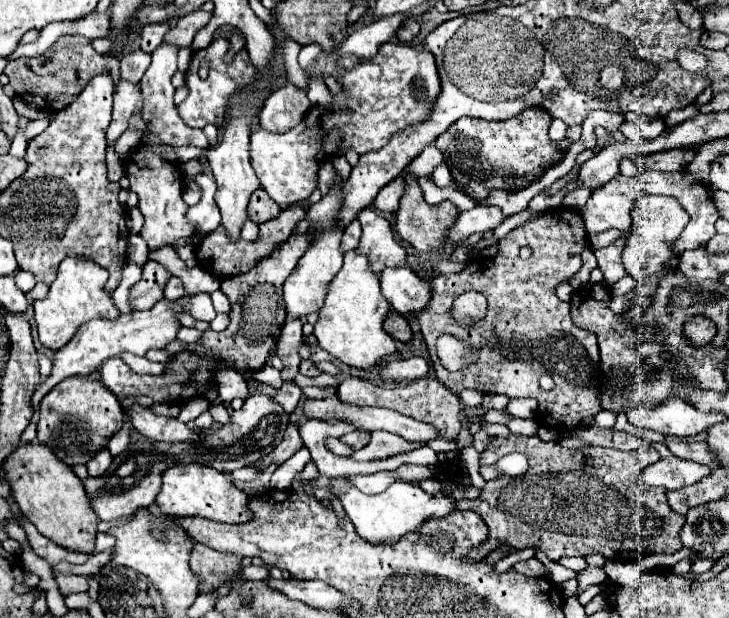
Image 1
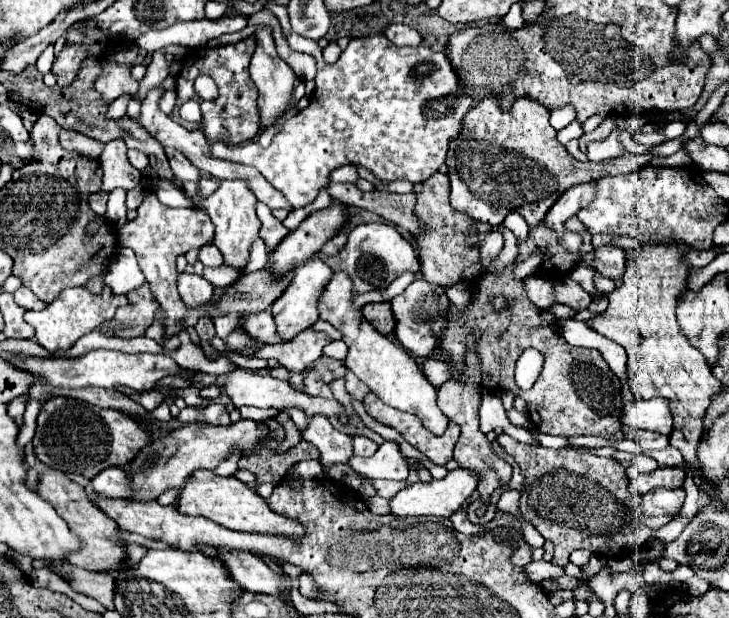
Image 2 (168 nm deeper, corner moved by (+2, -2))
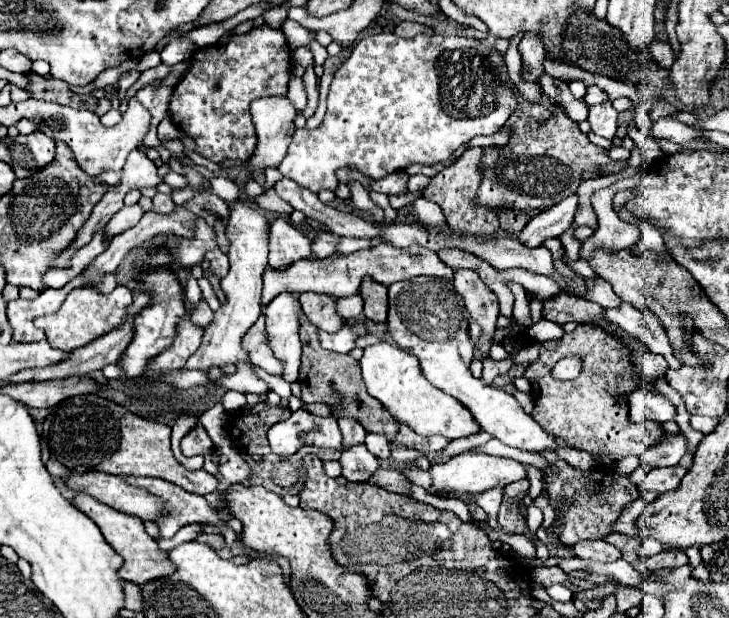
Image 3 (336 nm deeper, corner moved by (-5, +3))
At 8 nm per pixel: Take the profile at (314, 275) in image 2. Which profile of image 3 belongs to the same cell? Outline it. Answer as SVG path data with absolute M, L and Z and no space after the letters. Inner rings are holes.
M281 292L265 308L265 318L267 318L269 346L273 354L285 362L283 378L287 382L295 382L299 360L301 360L301 342L299 342L301 304L299 304L299 298L291 292Z

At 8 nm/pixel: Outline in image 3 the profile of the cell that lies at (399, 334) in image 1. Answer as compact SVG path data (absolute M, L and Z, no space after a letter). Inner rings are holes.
M365 278L359 290L361 298L365 300L365 316L373 322L385 322L387 320L387 288Z

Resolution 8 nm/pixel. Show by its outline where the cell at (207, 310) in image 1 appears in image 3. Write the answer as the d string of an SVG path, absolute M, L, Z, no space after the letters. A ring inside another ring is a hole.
M381 242L379 246L371 250L359 250L349 256L327 256L327 258L307 258L297 260L289 264L287 268L267 268L263 274L263 300L261 306L265 308L277 294L281 292L317 292L317 294L329 294L333 298L345 298L359 294L363 278L373 278L375 282L383 286L391 286L399 280L409 280L413 276L437 276L437 278L453 278L453 270L439 260L439 256L433 250L425 250L423 246L407 246L407 248L395 248L389 246L389 242Z

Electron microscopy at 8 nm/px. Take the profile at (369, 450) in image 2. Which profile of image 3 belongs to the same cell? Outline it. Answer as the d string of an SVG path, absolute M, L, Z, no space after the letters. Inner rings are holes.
M367 434L365 446L367 446L367 450L373 456L377 456L381 460L387 460L389 458L389 440L385 436L381 436L381 434Z

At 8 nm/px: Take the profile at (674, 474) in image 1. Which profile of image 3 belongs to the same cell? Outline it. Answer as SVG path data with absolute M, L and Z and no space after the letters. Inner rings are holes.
M677 464L677 466L663 466L663 468L651 468L643 480L643 484L639 486L639 490L657 490L659 494L675 490L681 482L681 478L685 476L685 466Z

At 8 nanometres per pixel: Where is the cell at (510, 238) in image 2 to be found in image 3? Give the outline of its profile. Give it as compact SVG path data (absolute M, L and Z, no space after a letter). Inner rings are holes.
M509 282L509 290L515 296L515 304L513 304L513 318L515 318L515 322L519 326L529 328L533 324L533 320L531 320L531 314L529 314L529 302L527 302L525 288L521 284L517 284L517 282Z

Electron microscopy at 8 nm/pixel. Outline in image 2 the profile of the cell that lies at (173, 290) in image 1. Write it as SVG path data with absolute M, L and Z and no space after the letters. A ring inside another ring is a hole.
M150 193L138 207L138 217L134 221L128 221L118 233L120 233L120 245L130 247L136 253L138 265L146 275L152 295L160 303L162 311L166 313L164 339L178 335L180 331L186 329L186 325L182 323L186 319L186 305L182 303L176 289L176 279L178 279L176 257L186 255L190 249L200 249L212 243L214 225L210 223L210 217L206 213L198 213L198 209L194 207L188 207L188 209L166 207L156 199L154 193Z

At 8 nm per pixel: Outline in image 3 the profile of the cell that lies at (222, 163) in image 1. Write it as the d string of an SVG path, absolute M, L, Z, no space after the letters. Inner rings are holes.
M239 196L229 202L229 224L227 224L227 240L229 240L229 274L221 280L221 290L225 292L223 306L215 312L213 322L203 332L203 342L193 356L189 356L185 368L209 370L211 366L235 364L239 360L249 362L247 352L241 348L243 334L257 322L261 314L261 274L267 268L269 256L269 220L265 212L247 196Z

